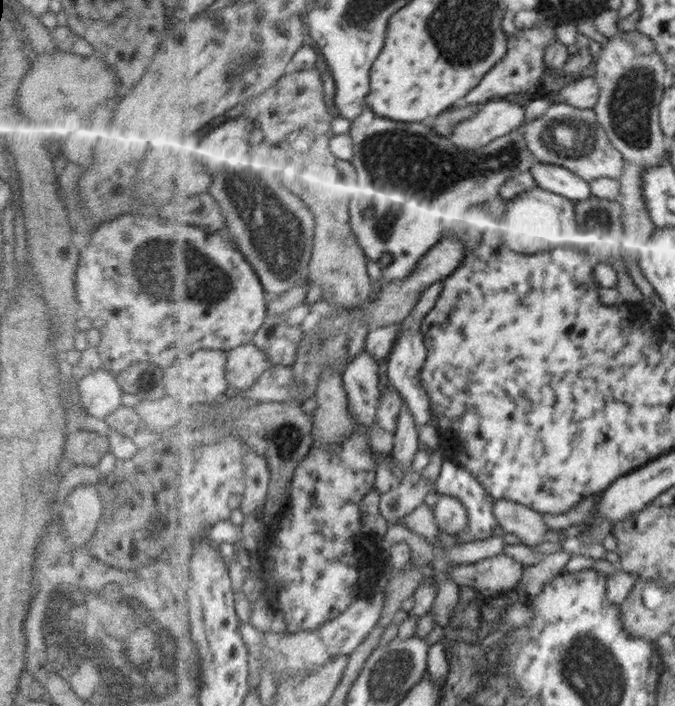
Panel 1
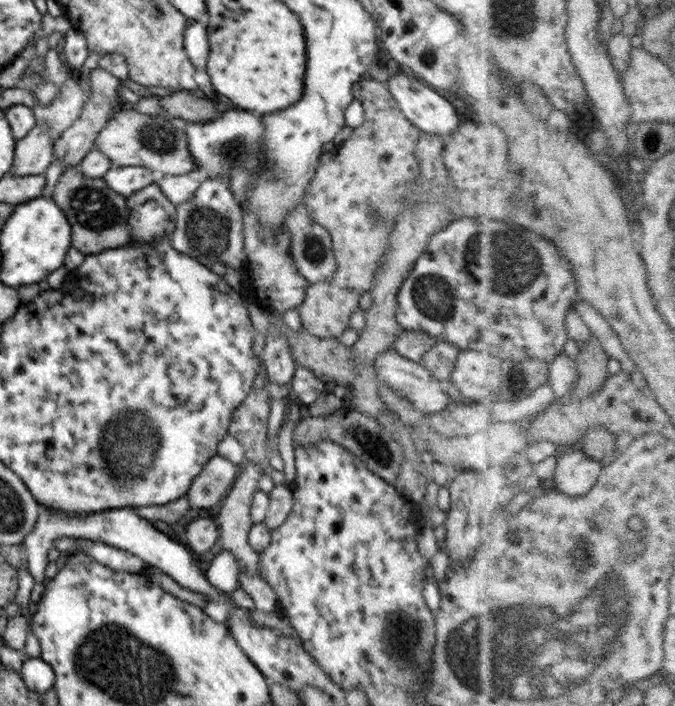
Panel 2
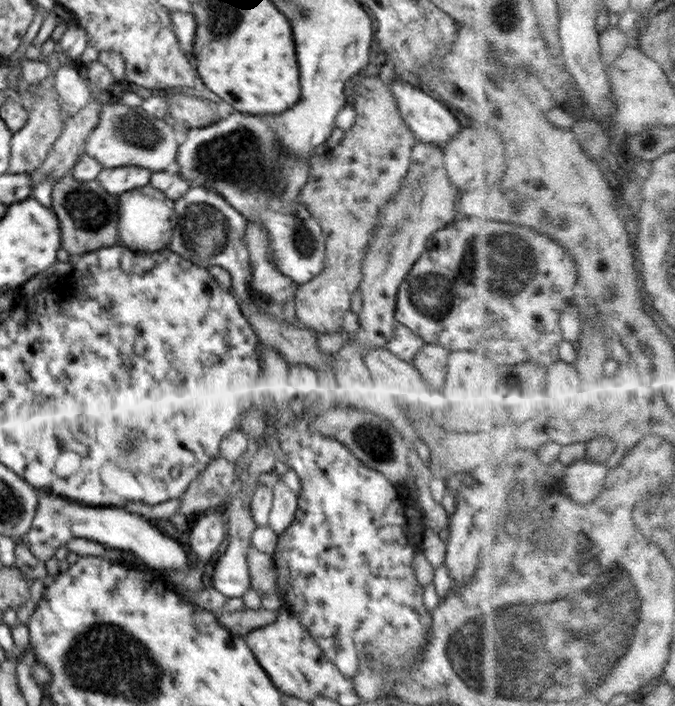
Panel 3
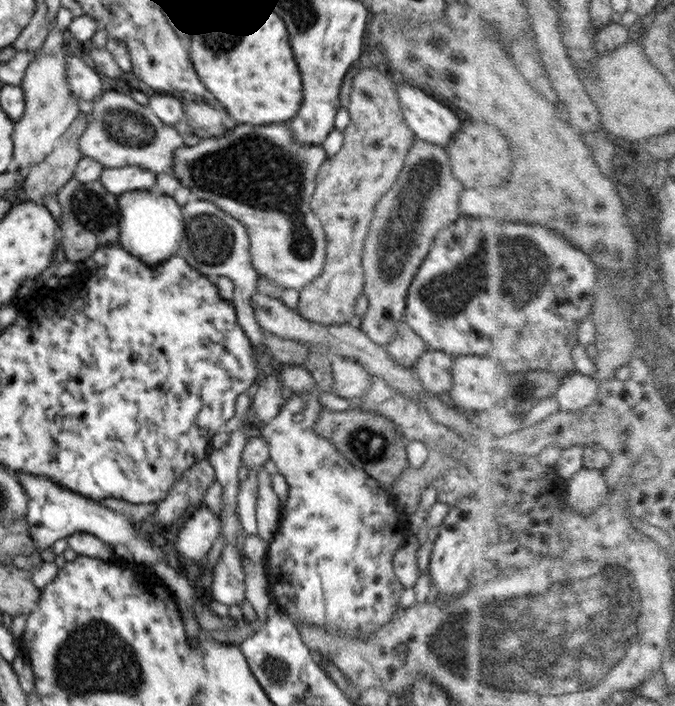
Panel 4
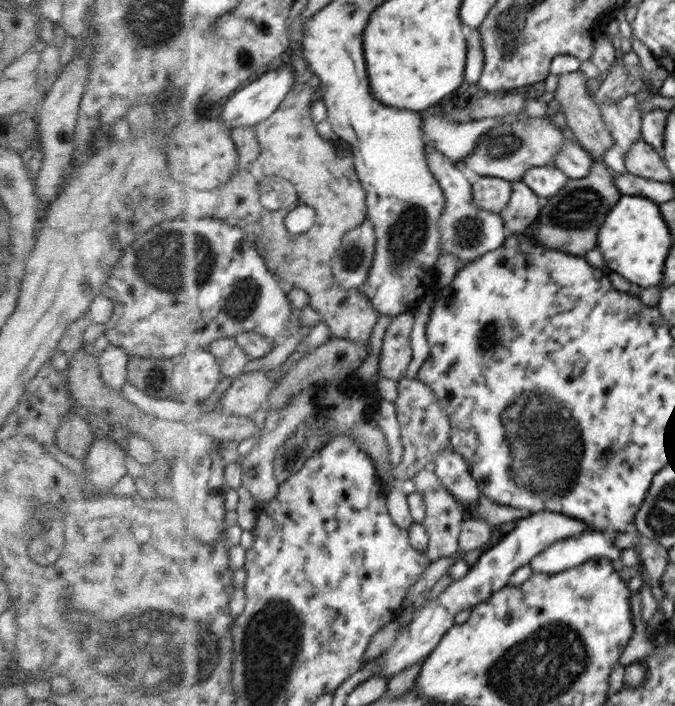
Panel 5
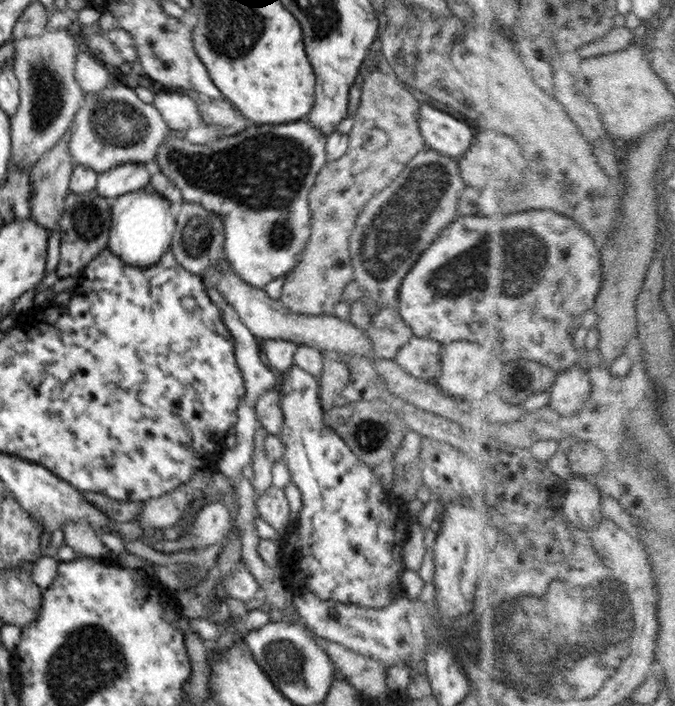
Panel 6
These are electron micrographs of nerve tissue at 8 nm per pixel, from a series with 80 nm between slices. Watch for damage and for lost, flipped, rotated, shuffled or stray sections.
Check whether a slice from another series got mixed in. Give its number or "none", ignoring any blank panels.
none

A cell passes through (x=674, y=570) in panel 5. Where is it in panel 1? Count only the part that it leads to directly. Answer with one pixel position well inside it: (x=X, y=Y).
(x=640, y=623)

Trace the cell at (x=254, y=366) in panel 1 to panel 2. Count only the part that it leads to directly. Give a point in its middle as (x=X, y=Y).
(x=440, y=360)

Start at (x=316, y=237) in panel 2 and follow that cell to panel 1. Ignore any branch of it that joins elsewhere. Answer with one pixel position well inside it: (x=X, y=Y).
(x=414, y=180)

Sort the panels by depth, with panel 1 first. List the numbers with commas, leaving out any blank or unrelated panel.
1, 6, 4, 3, 2, 5

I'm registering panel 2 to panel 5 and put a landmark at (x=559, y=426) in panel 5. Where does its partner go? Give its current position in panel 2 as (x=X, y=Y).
(x=115, y=426)

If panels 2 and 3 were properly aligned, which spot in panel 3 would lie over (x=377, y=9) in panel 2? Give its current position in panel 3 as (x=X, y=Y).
(x=373, y=9)

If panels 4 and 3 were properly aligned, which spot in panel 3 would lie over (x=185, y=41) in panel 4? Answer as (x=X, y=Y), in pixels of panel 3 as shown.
(x=179, y=37)

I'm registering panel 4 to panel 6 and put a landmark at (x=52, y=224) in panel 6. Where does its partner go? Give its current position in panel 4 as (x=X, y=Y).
(x=53, y=211)

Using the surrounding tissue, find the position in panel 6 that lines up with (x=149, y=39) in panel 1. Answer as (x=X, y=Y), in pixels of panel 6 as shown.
(x=526, y=38)

